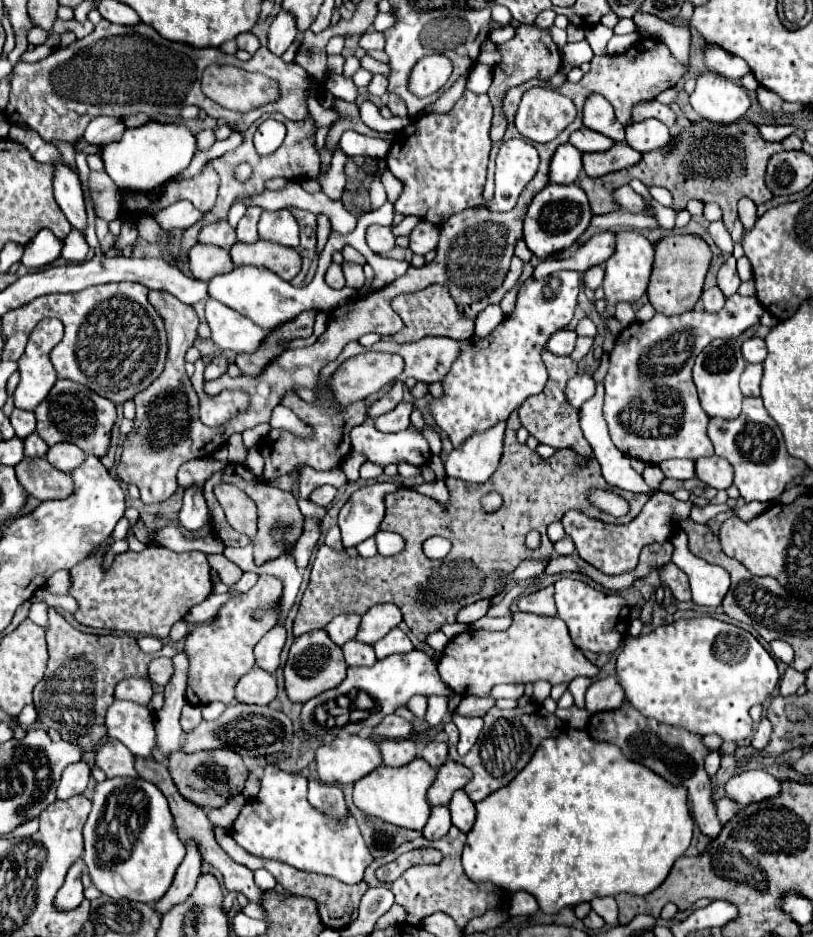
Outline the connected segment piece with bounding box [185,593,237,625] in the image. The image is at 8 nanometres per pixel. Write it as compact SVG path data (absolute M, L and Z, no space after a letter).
M225 593L225 595L209 595L209 599L205 599L203 603L199 603L199 605L195 605L187 615L185 615L185 621L189 621L189 623L203 623L203 621L213 621L215 619L215 615L217 615L217 611L219 611L219 607L227 601L227 599L231 599L231 597L237 597L237 595L229 595L229 593Z

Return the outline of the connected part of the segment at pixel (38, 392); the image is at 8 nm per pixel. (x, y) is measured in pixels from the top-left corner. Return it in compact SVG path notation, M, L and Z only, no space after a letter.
M41 319L41 323L37 323L37 327L31 331L29 335L29 343L25 353L19 359L19 373L21 373L21 381L13 393L15 399L15 407L17 409L25 409L25 411L33 411L51 391L51 387L57 381L57 373L55 367L49 359L51 349L61 341L63 337L63 325L59 319Z

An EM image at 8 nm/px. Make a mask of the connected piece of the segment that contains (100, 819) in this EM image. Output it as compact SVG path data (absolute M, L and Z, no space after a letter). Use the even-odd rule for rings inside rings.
M141 777L105 779L95 787L93 809L85 823L83 837L85 837L83 861L89 867L91 881L101 893L113 899L129 899L141 903L159 901L167 893L175 877L175 871L185 857L185 845L177 837L173 815L169 811L165 795L159 791L159 787ZM111 823L117 823L119 843L117 847L113 847L115 855L109 853L107 849L109 841L105 841L109 839ZM101 843L107 843L107 847L103 849ZM141 887L143 893L139 893Z

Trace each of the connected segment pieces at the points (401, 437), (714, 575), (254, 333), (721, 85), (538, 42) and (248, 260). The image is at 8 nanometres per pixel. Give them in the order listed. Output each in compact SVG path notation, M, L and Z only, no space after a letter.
M367 419L367 423L353 427L349 437L355 451L365 453L369 461L381 467L403 461L421 467L431 459L429 443L413 427L399 433L381 433L375 429L375 421Z
M677 531L671 539L675 551L673 551L673 563L677 563L679 569L683 569L691 583L693 603L703 607L717 607L721 605L725 593L729 591L729 573L723 567L705 563L703 559L695 557L687 547L687 535L685 531Z
M209 299L205 307L205 317L211 327L211 341L219 349L229 349L235 353L251 353L269 335L265 329L257 327L251 319L241 313L223 307L221 303Z
M709 71L697 77L697 87L689 101L703 119L715 123L737 121L751 107L751 99L741 85Z
M519 25L515 29L515 37L507 43L497 45L501 53L501 61L493 67L493 83L489 87L489 97L493 103L493 125L491 125L491 141L501 141L507 129L507 119L503 115L503 97L511 87L517 87L529 79L547 79L561 67L559 47L553 43L549 29L541 29L537 25Z
M257 241L251 245L235 243L231 247L231 259L235 265L255 265L265 267L285 281L291 281L301 269L301 255L297 249L281 247L279 243Z

